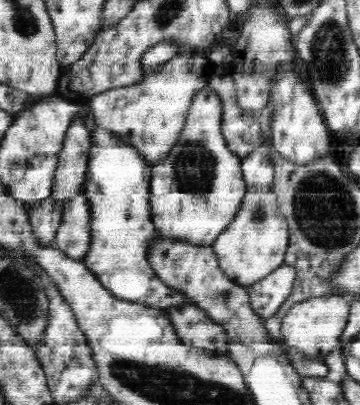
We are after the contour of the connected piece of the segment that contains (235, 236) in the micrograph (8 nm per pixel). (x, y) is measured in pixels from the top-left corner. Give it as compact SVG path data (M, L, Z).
M257 190L246 192L235 218L211 246L223 274L237 285L245 287L265 278L284 264L289 242L289 225L281 213L277 195L272 190Z

